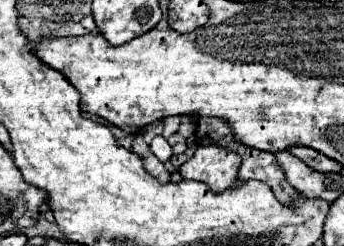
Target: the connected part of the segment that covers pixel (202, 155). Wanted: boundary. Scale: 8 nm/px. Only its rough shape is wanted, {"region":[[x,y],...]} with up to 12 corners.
{"region":[[204,145],[180,167],[212,193],[236,185],[240,157]]}

